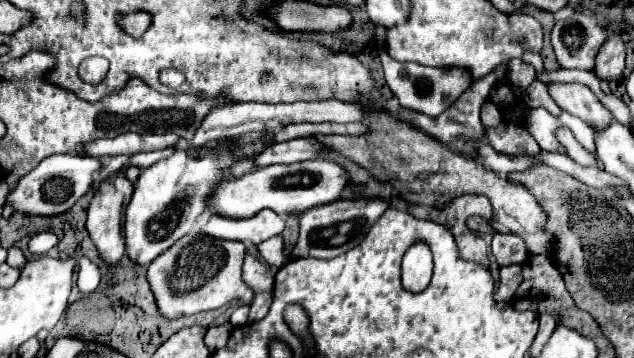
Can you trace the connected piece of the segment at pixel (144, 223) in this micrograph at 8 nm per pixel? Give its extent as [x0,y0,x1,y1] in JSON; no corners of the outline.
[124,132,272,266]

